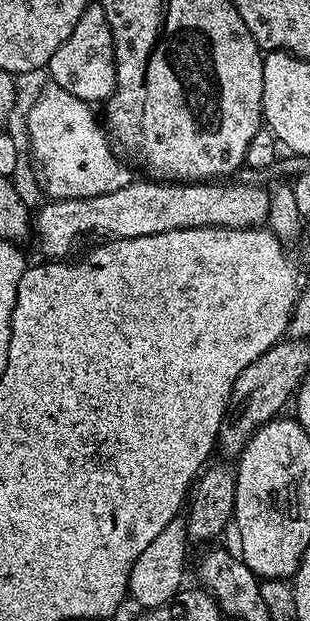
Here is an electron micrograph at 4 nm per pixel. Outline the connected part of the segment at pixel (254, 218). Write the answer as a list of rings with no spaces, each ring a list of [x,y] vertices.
[[[133,179],[129,185],[106,195],[86,199],[49,200],[34,217],[34,237],[48,259],[60,259],[64,245],[77,244],[83,233],[108,233],[109,238],[162,235],[162,231],[178,231],[190,227],[226,227],[227,229],[255,229],[268,220],[268,192],[261,186],[240,186],[235,183],[161,183],[156,179]]]

